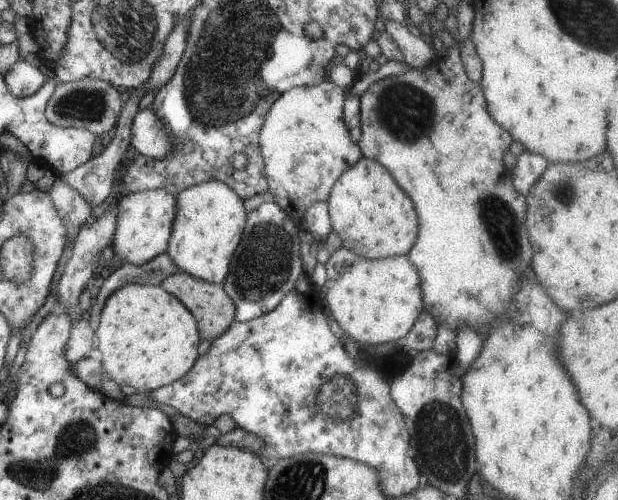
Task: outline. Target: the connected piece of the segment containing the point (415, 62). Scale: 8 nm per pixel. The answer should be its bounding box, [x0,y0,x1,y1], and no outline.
[384,21,435,69]

